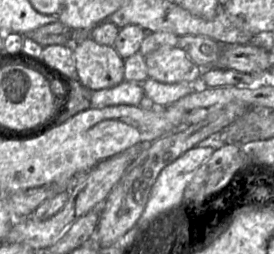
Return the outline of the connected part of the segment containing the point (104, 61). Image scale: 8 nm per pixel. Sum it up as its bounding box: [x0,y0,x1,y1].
[73,37,124,91]

